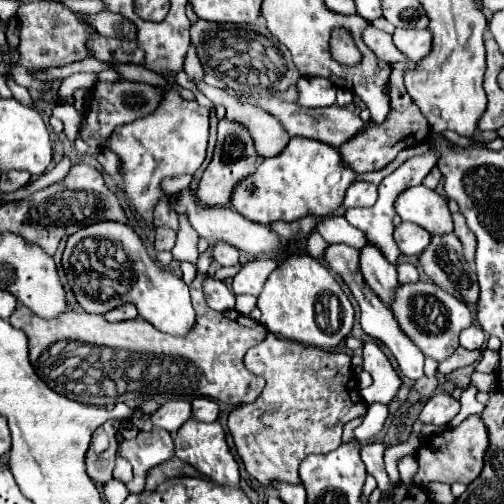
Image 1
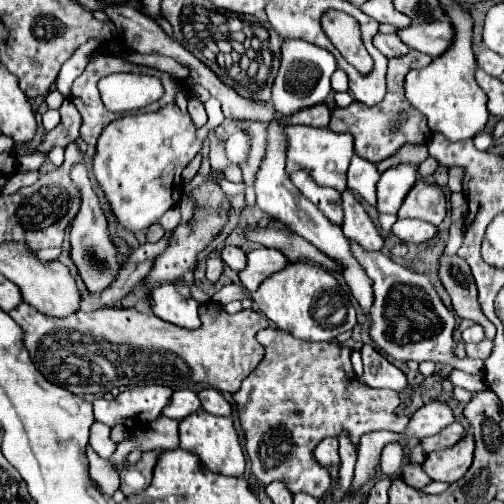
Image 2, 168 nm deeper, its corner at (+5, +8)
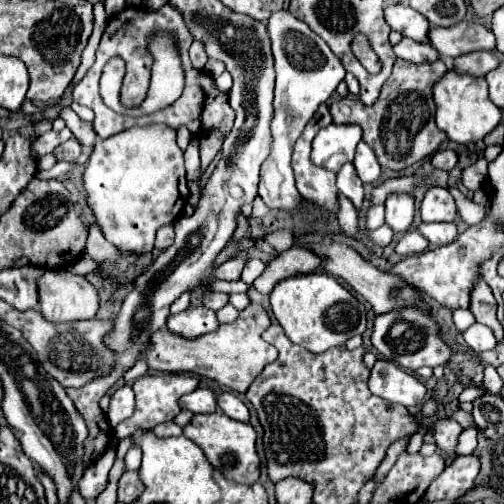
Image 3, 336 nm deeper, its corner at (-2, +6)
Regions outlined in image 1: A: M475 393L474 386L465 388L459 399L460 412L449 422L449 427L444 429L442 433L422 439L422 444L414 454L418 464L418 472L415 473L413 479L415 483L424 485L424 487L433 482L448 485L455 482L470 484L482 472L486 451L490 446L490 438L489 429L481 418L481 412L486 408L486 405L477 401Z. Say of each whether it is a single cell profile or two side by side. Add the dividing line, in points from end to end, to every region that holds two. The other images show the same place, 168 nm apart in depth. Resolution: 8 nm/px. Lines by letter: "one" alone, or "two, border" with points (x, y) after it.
A: two, border (480, 415), (477, 413), (468, 415), (458, 425), (449, 427)

